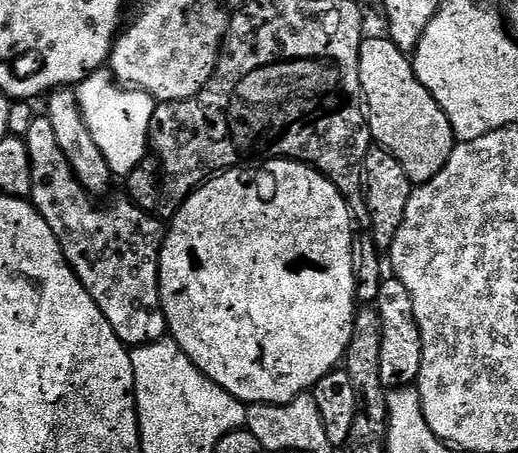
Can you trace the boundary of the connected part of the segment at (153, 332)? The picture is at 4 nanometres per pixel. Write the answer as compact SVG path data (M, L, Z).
M37 117L22 138L26 149L30 149L30 173L34 176L30 202L46 225L50 225L54 237L58 237L58 245L66 261L72 266L78 281L82 281L86 293L94 297L114 333L129 349L165 338L168 322L160 304L160 250L166 234L165 224L155 214L135 207L126 197L121 198L117 207L100 208L96 204L99 202L82 189L78 177L74 177L74 169L70 169L70 161L66 161L66 153L62 153L62 145L58 145L47 117Z

